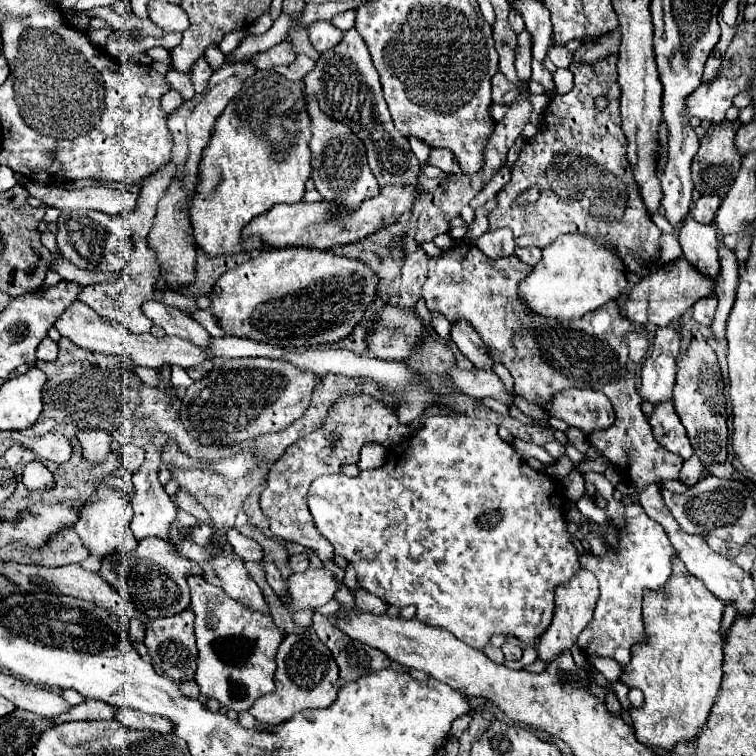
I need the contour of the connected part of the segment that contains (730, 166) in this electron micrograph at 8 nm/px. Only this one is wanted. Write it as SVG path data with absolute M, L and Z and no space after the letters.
M722 121L716 123L708 129L708 133L700 139L700 149L698 155L694 157L692 163L692 181L694 181L694 189L700 191L700 195L718 195L718 197L726 197L728 189L732 187L740 163L742 163L742 153L738 151L734 139L736 139L736 131L742 123L740 121Z

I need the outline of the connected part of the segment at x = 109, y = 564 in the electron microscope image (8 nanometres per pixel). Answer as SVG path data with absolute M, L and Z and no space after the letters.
M146 537L138 541L138 547L132 553L108 555L98 573L124 597L132 599L142 613L146 613L150 619L158 619L180 615L190 607L190 589L186 579L188 575L202 573L202 569L196 563L178 557L168 541L160 537Z

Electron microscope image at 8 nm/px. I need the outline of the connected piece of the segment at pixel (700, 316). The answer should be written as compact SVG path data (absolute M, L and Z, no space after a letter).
M714 297L700 299L694 303L692 309L694 309L694 321L704 327L710 327L710 323L714 319L714 311L716 311L716 299Z

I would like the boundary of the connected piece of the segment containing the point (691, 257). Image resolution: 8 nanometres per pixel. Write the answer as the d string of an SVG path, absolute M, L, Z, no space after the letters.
M692 213L686 215L682 231L678 233L684 257L704 275L718 277L718 239L716 229L702 225L692 219Z

